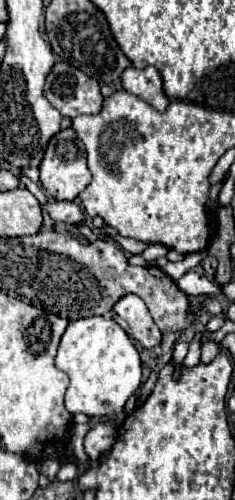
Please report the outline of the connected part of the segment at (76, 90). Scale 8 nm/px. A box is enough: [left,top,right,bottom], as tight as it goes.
[45,62,103,118]

